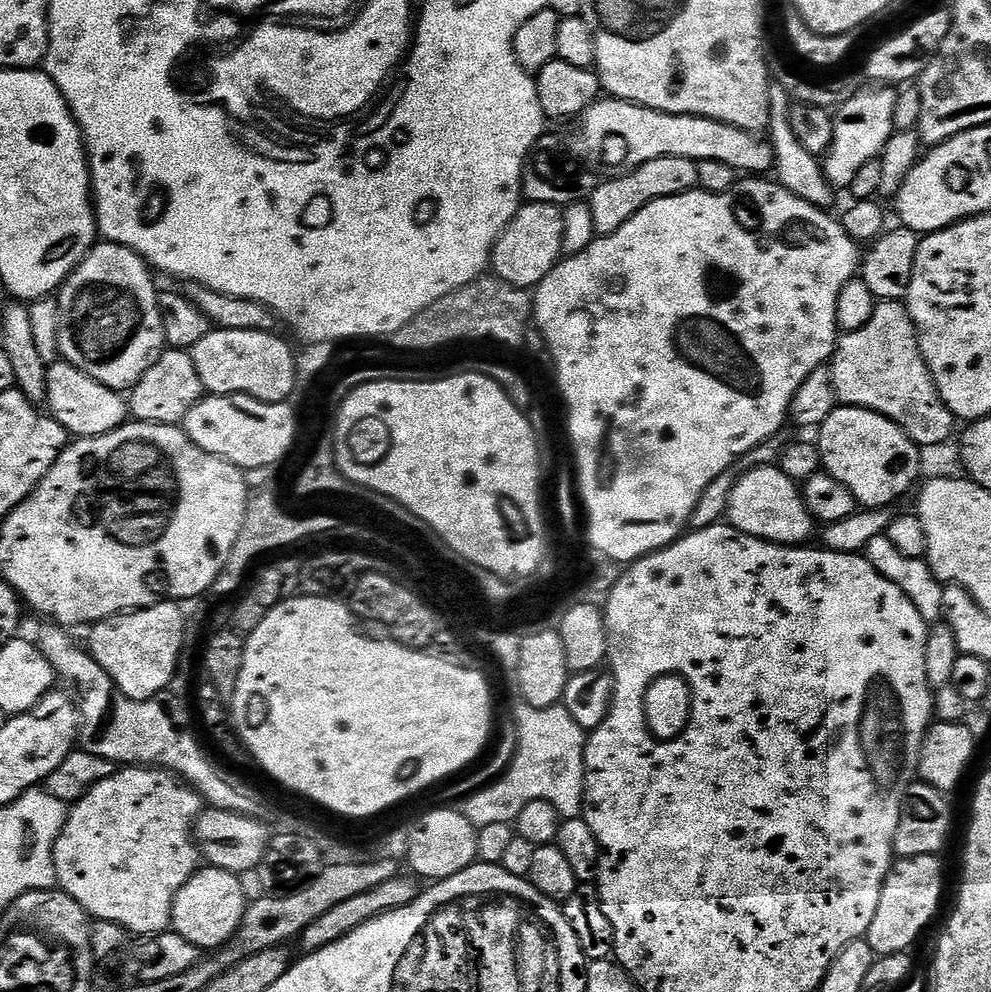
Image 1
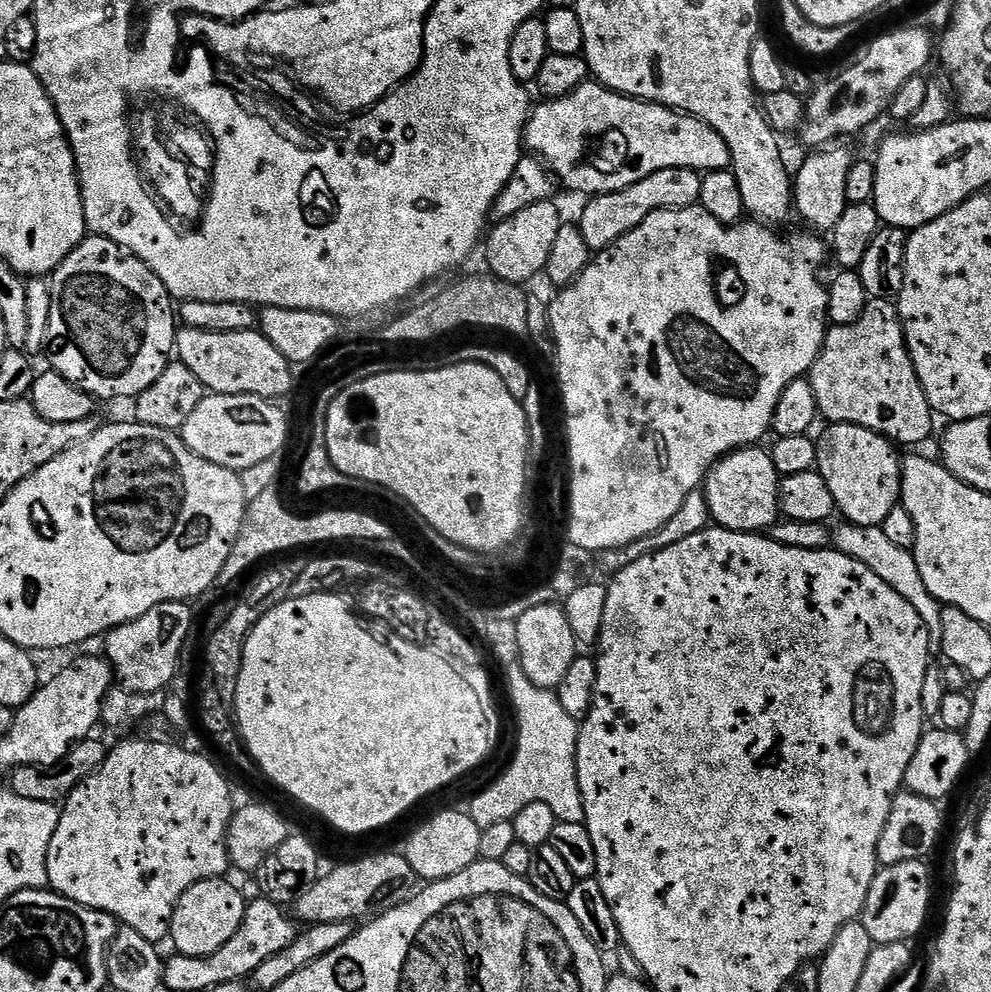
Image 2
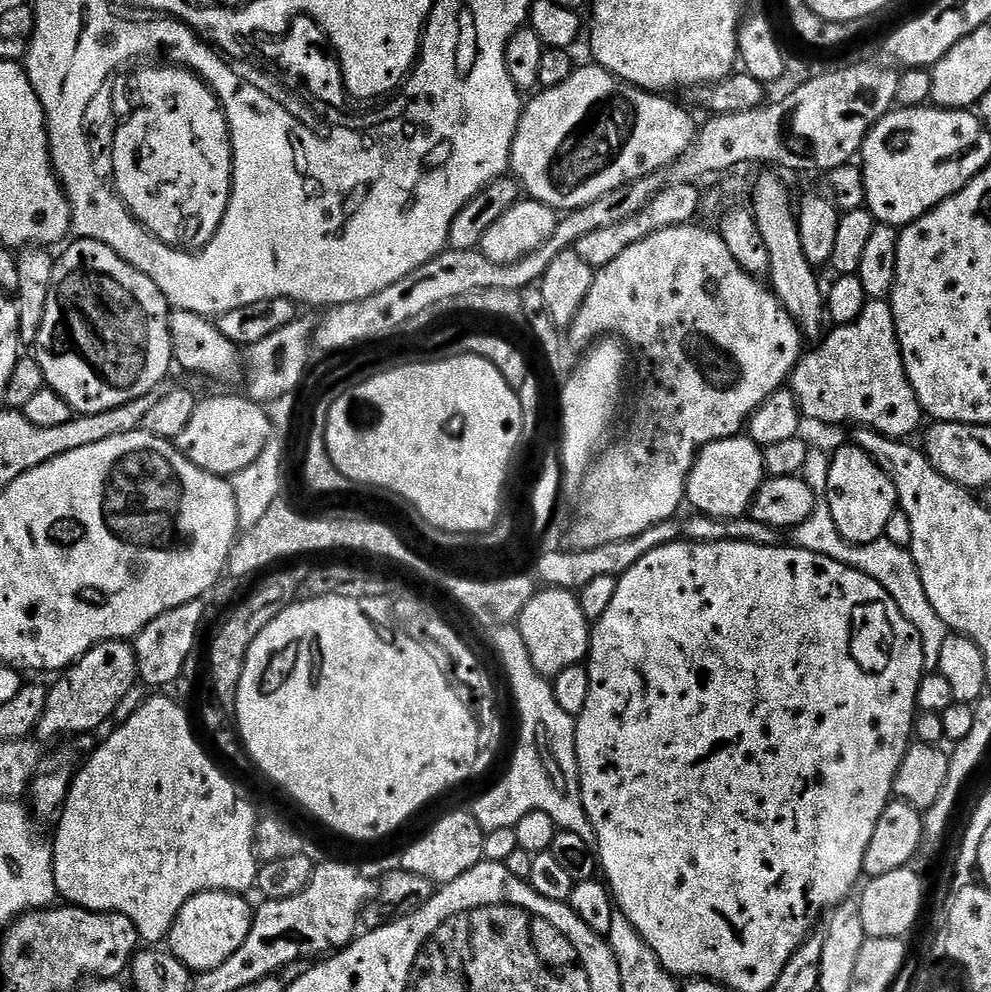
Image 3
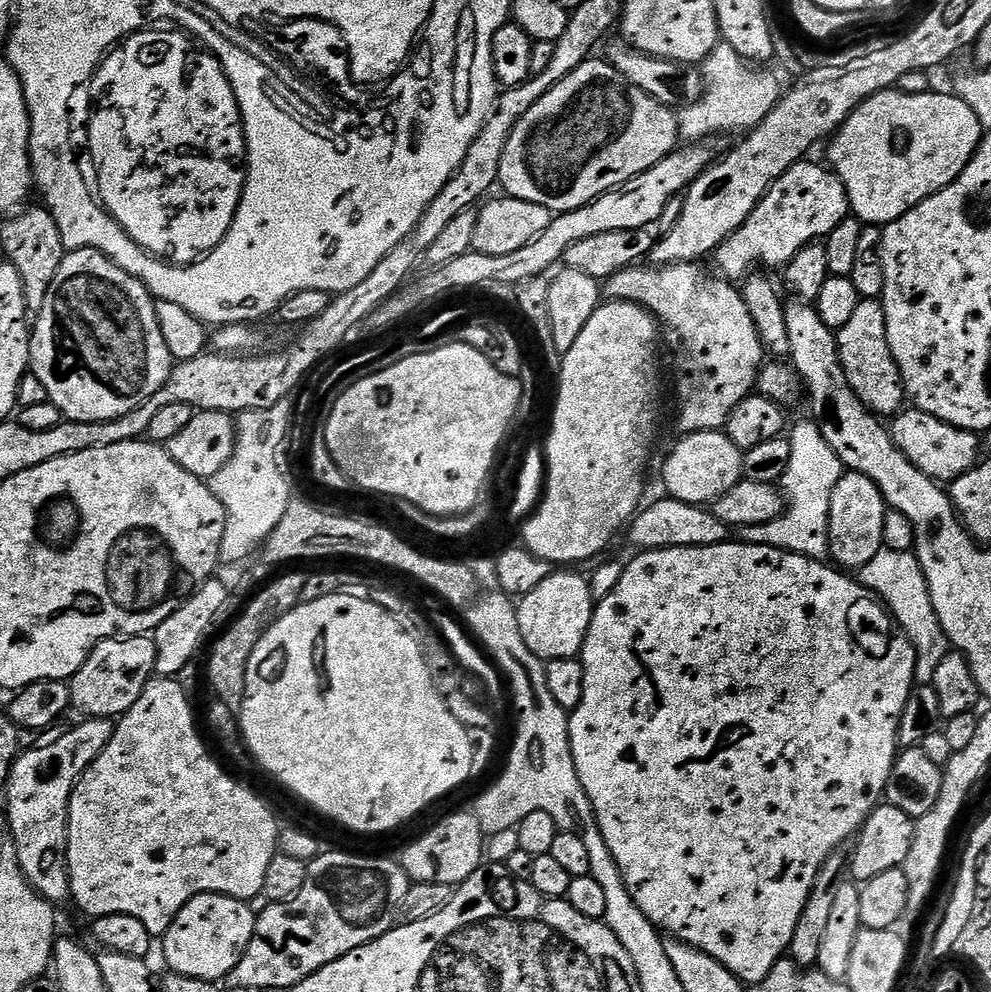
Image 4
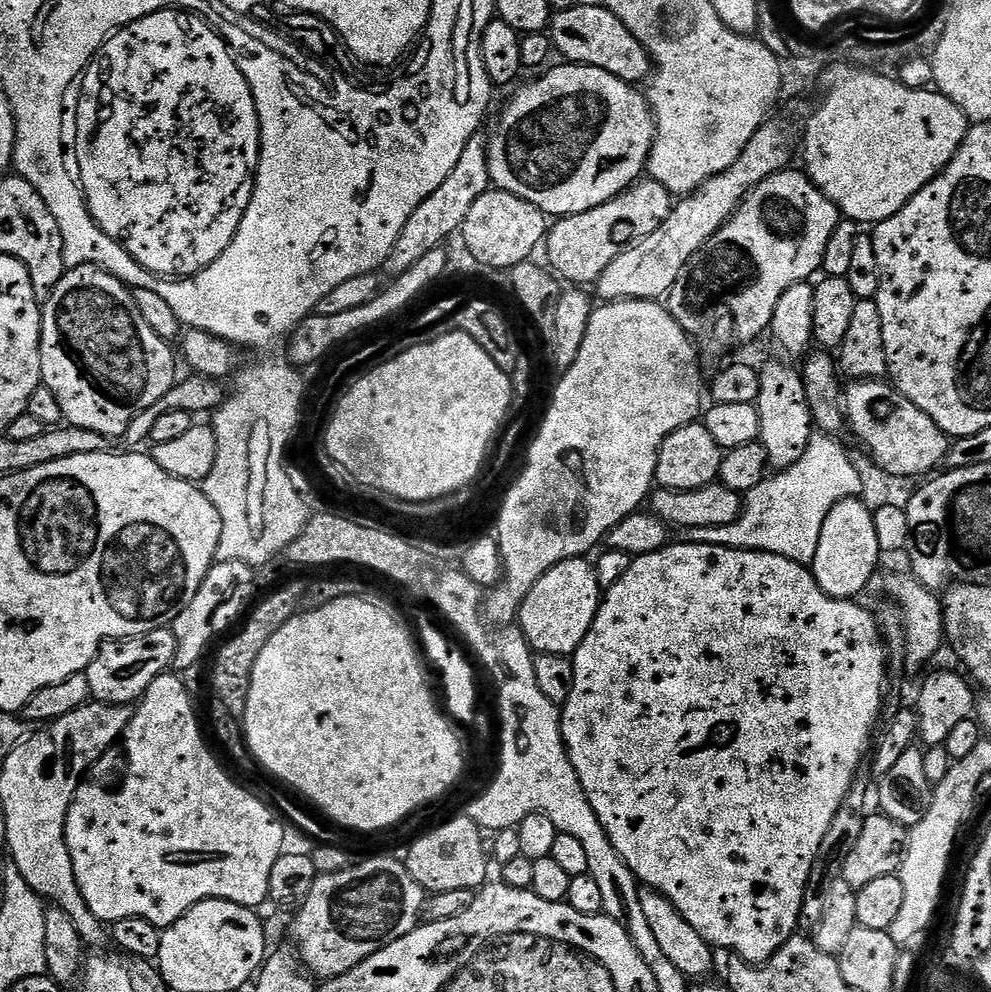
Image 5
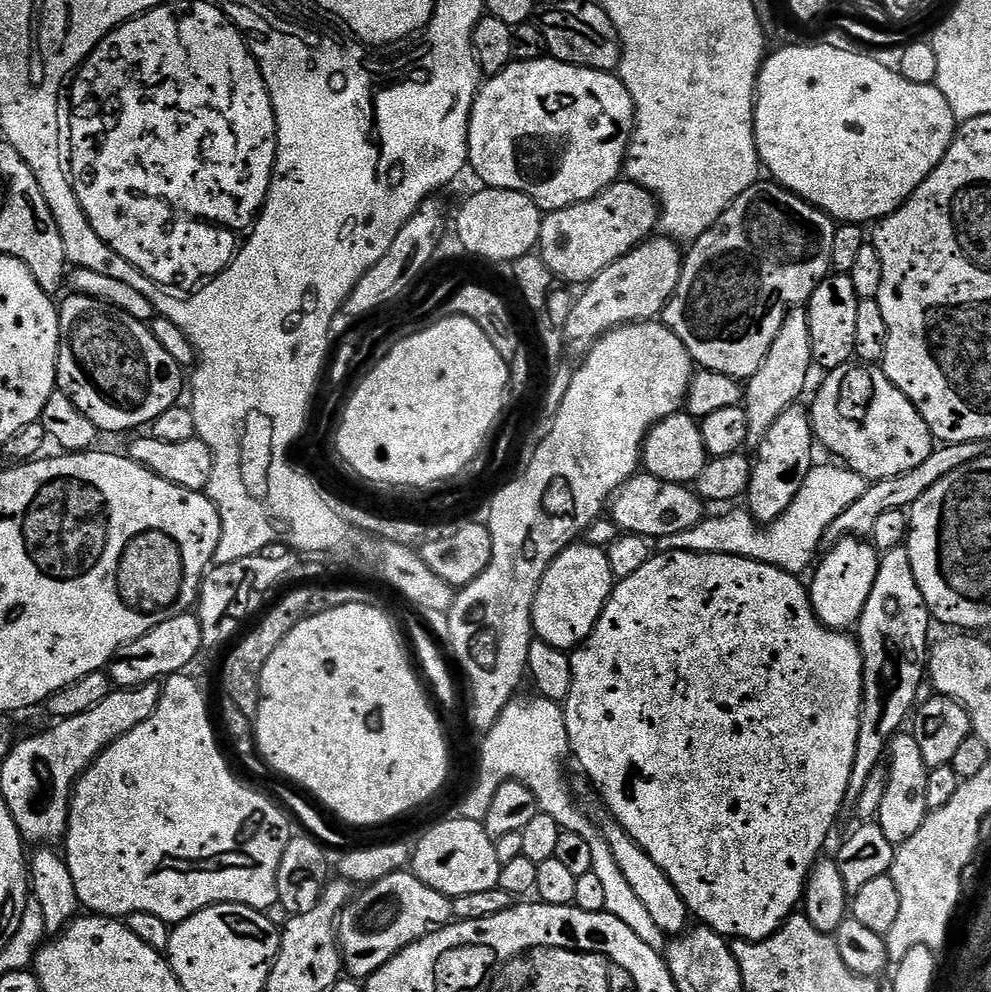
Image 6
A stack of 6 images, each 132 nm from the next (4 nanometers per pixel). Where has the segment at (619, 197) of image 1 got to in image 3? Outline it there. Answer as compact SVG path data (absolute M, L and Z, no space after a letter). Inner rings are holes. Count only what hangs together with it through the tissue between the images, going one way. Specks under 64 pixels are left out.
M695 183L667 184L662 191L652 196L652 201L638 214L617 222L614 226L594 230L592 234L586 234L586 238L578 238L574 251L578 254L578 258L582 258L582 262L586 262L595 270L614 262L614 258L618 258L622 250L630 250L634 242L642 242L642 238L658 230L693 223L697 219L696 211L699 213L702 208L702 192L696 188L699 187Z

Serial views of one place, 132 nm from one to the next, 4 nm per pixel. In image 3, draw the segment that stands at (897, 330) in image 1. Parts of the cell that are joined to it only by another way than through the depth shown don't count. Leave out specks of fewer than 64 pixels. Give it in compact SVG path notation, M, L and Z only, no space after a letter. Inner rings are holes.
M869 299L862 314L854 322L831 329L815 345L813 352L805 351L794 366L790 377L790 391L798 402L800 415L805 421L817 420L820 424L852 424L877 432L889 438L908 438L920 424L922 409L914 394L914 386L906 378L900 353L896 323L891 303L887 299Z

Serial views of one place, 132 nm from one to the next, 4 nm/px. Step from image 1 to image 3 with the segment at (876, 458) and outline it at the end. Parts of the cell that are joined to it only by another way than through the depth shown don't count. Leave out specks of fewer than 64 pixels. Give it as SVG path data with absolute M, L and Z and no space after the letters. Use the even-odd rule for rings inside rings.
M848 442L845 448L840 448L835 453L834 451L830 456L830 472L828 474L828 490L826 493L826 502L830 506L830 514L834 514L834 526L838 526L838 534L846 542L857 546L872 546L872 543L877 539L878 541L883 537L886 530L886 522L890 522L890 514L898 511L898 501L896 499L896 487L891 478L882 470L882 466L878 466L878 462L870 454L866 454L866 450L862 450L855 442Z

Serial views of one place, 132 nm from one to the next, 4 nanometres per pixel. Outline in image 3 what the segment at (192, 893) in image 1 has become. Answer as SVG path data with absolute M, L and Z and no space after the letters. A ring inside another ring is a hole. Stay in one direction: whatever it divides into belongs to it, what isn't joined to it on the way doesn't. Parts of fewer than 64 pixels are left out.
M200 892L178 910L178 918L174 918L174 926L166 941L167 951L183 962L193 973L214 970L214 966L222 966L242 942L246 942L246 934L250 934L253 905L244 901L243 895L234 892Z

